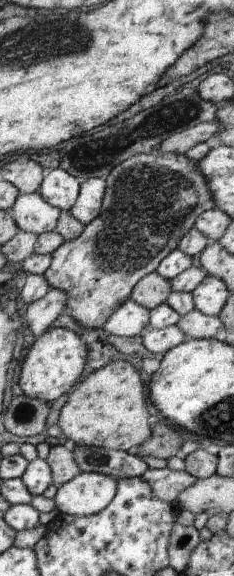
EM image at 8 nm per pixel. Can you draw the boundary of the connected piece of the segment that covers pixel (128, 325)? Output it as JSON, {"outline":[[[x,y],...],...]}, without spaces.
{"outline":[[[130,297],[115,308],[112,315],[105,320],[101,329],[106,335],[117,337],[139,336],[141,329],[148,323],[149,310],[135,303]]]}

